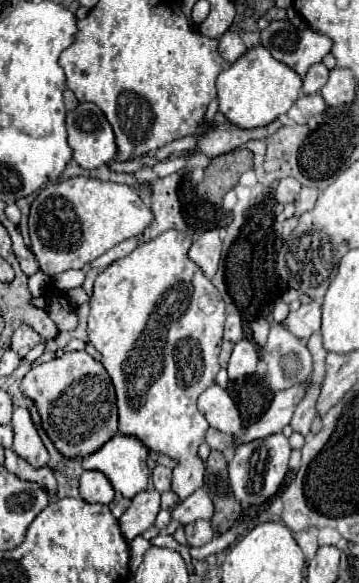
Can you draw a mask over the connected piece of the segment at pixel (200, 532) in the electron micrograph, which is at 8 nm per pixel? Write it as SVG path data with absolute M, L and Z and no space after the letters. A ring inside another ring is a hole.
M193 521L191 525L185 525L185 535L187 535L189 545L201 547L201 545L211 541L213 529L211 529L209 521Z

